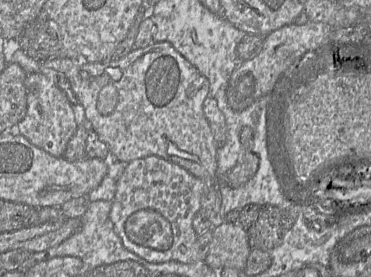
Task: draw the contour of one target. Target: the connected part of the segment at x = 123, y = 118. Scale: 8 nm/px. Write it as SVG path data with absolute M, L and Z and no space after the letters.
M157 42L134 49L120 59L103 63L78 62L67 57L56 57L39 63L66 77L78 103L84 109L86 124L107 146L110 158L128 163L146 156L157 156L177 164L204 183L200 210L208 216L212 226L223 223L221 197L216 182L219 146L203 114L203 103L209 96L209 82L169 42Z

